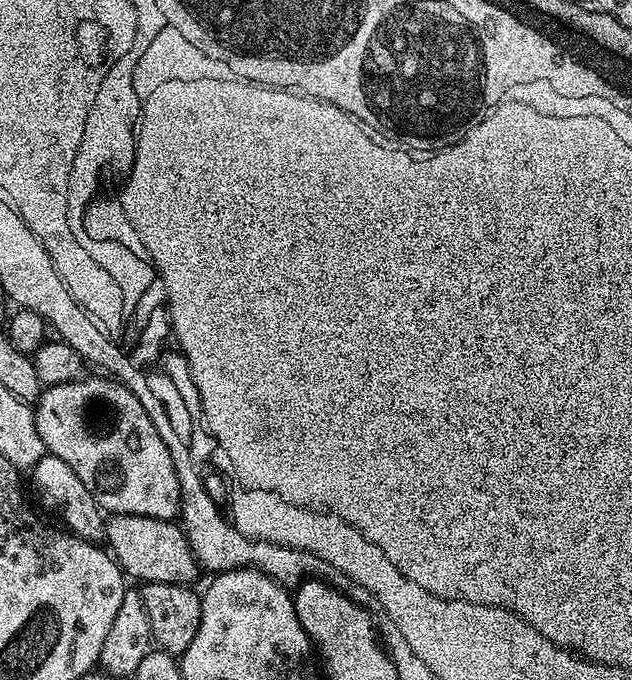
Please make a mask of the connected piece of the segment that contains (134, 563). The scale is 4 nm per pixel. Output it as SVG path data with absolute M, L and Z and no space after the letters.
M138 514L109 515L106 520L106 541L111 555L125 577L132 576L144 584L195 585L196 575L201 575L200 563L179 523L158 518L146 518Z

